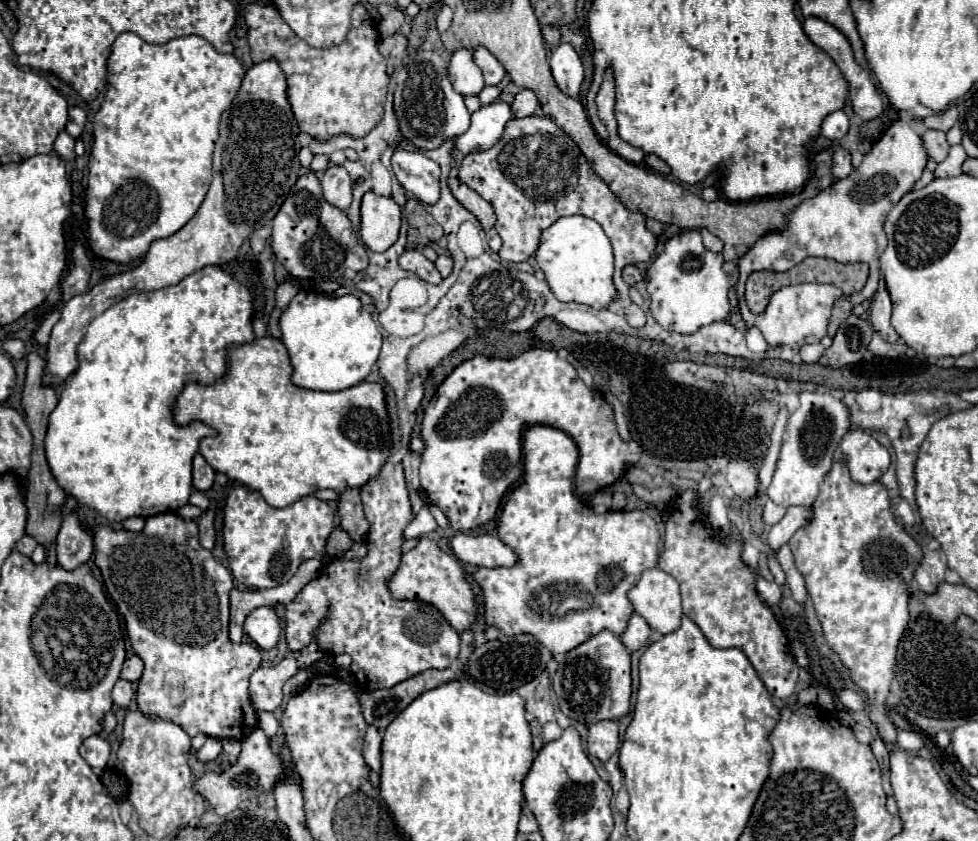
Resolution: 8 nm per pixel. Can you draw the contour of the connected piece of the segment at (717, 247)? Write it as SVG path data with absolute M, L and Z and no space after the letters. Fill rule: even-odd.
M707 229L701 231L701 237L703 237L703 243L707 245L707 249L711 249L713 253L721 253L723 251L723 241L719 237L715 237L713 233L709 233Z

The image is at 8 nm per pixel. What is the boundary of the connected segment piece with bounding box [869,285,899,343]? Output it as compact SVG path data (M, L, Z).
M881 285L877 289L877 293L873 295L873 301L871 301L871 313L869 313L869 319L875 327L875 331L889 343L895 343L899 339L899 335L895 333L895 329L891 327L891 297L889 297L889 291Z

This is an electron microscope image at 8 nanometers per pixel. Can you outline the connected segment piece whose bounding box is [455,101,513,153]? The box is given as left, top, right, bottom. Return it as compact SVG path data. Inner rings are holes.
M495 101L491 105L481 107L471 115L471 127L467 133L455 139L455 147L463 153L473 153L477 149L491 149L499 137L503 137L503 129L513 119L511 105L505 101Z

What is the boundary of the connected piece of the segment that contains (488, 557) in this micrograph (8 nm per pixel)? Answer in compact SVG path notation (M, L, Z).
M459 533L449 539L451 551L463 563L477 567L511 567L519 563L519 555L503 545L497 535L465 535Z

